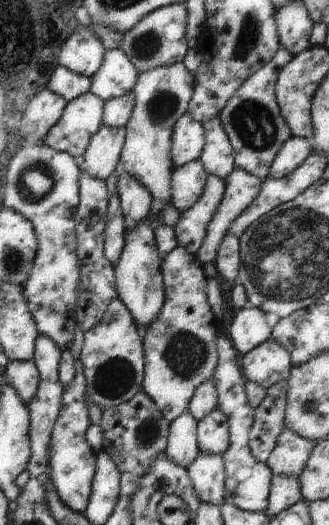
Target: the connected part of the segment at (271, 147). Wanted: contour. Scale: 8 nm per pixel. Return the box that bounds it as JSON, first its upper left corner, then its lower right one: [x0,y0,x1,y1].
[218,47,292,180]

